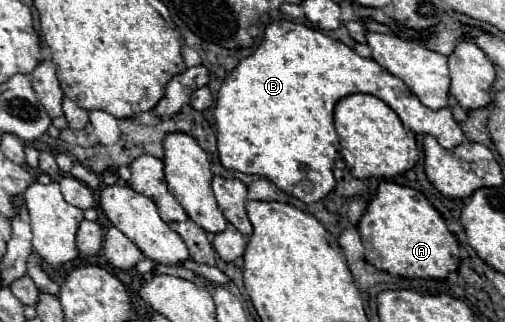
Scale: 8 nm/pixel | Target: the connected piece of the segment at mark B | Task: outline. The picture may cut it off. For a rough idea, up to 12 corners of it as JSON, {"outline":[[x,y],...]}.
{"outline":[[277,20],[221,84],[221,164],[313,204],[333,108],[367,92],[447,150],[465,140],[375,60]]}

